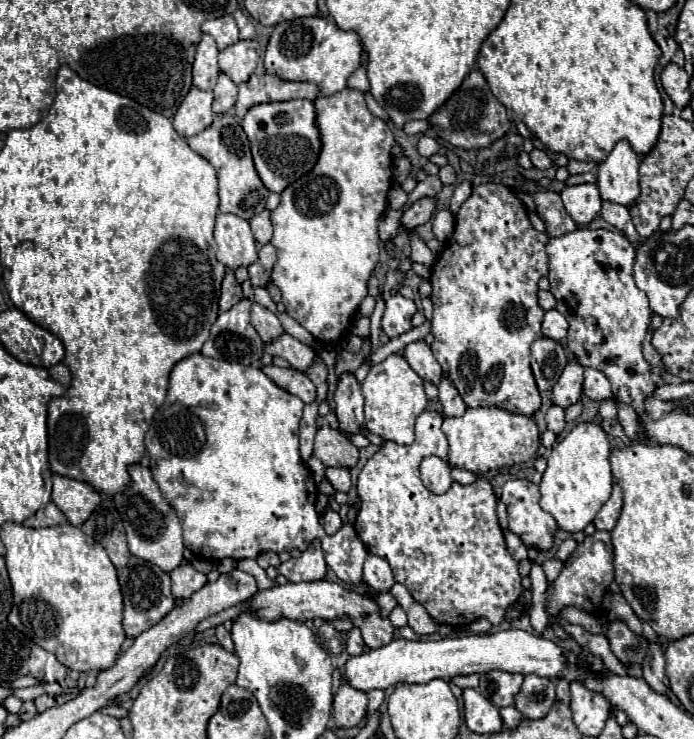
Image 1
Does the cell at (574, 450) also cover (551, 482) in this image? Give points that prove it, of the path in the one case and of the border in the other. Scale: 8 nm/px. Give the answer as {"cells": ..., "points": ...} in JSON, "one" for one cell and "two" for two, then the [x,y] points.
{"cells":"one","points":[[560,466]]}

